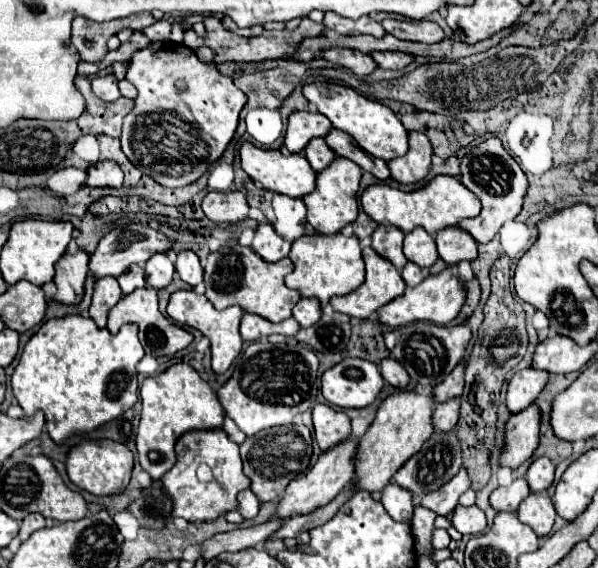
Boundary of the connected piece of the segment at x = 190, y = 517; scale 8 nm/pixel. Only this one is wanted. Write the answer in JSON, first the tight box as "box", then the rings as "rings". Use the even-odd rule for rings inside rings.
{"box":[161,430,249,522],"rings":[[[207,430],[207,432],[187,432],[179,438],[177,446],[177,464],[161,478],[163,492],[171,498],[173,512],[171,516],[179,516],[187,522],[211,522],[221,514],[227,514],[237,508],[237,494],[249,488],[249,478],[243,474],[239,446],[229,440],[223,430]],[[199,466],[209,466],[213,478],[209,482],[201,482],[197,476]]]}

